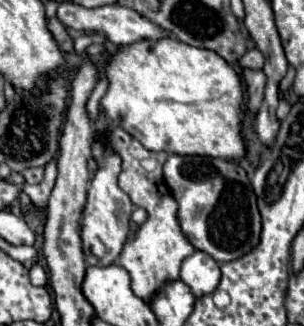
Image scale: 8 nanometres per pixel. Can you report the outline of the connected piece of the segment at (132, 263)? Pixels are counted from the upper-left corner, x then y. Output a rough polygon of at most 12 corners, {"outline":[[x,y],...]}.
{"outline":[[120,127],[96,141],[122,159],[118,187],[148,213],[118,263],[148,301],[194,253],[164,183],[168,153]]}

